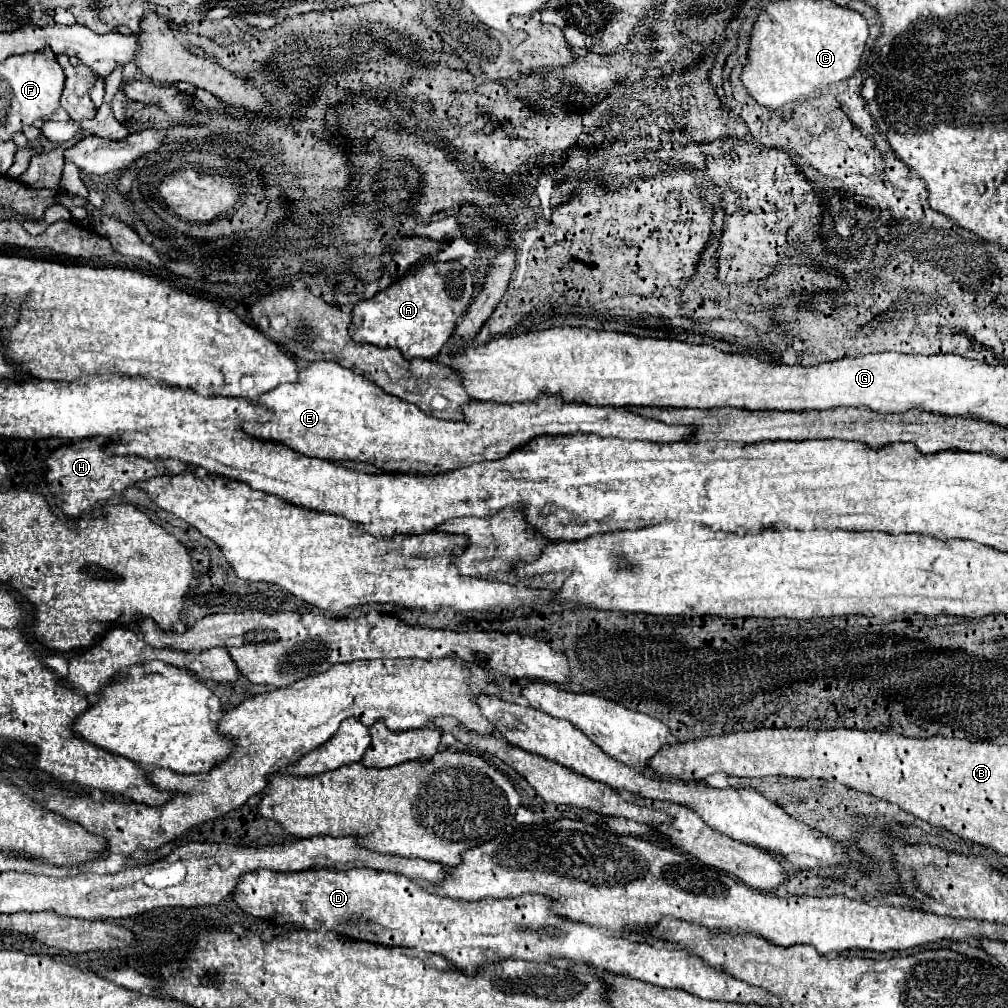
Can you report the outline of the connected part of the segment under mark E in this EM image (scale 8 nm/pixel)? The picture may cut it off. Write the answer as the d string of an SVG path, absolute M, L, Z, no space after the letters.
M310 362L298 372L298 380L292 384L282 384L260 398L254 404L272 410L272 418L268 422L244 422L242 430L260 440L272 440L276 444L286 444L288 448L326 460L358 460L370 462L384 472L432 472L444 474L450 470L466 468L476 462L498 460L510 454L514 448L522 448L526 440L542 434L578 434L592 432L598 436L614 436L628 440L650 440L650 442L676 442L690 436L690 426L680 424L662 424L658 420L642 418L626 408L614 406L588 406L588 404L568 404L560 396L542 396L534 402L522 404L494 404L494 402L470 402L464 406L464 420L448 422L434 416L428 416L418 406L402 402L382 388L370 384L370 380L342 368L338 362Z

